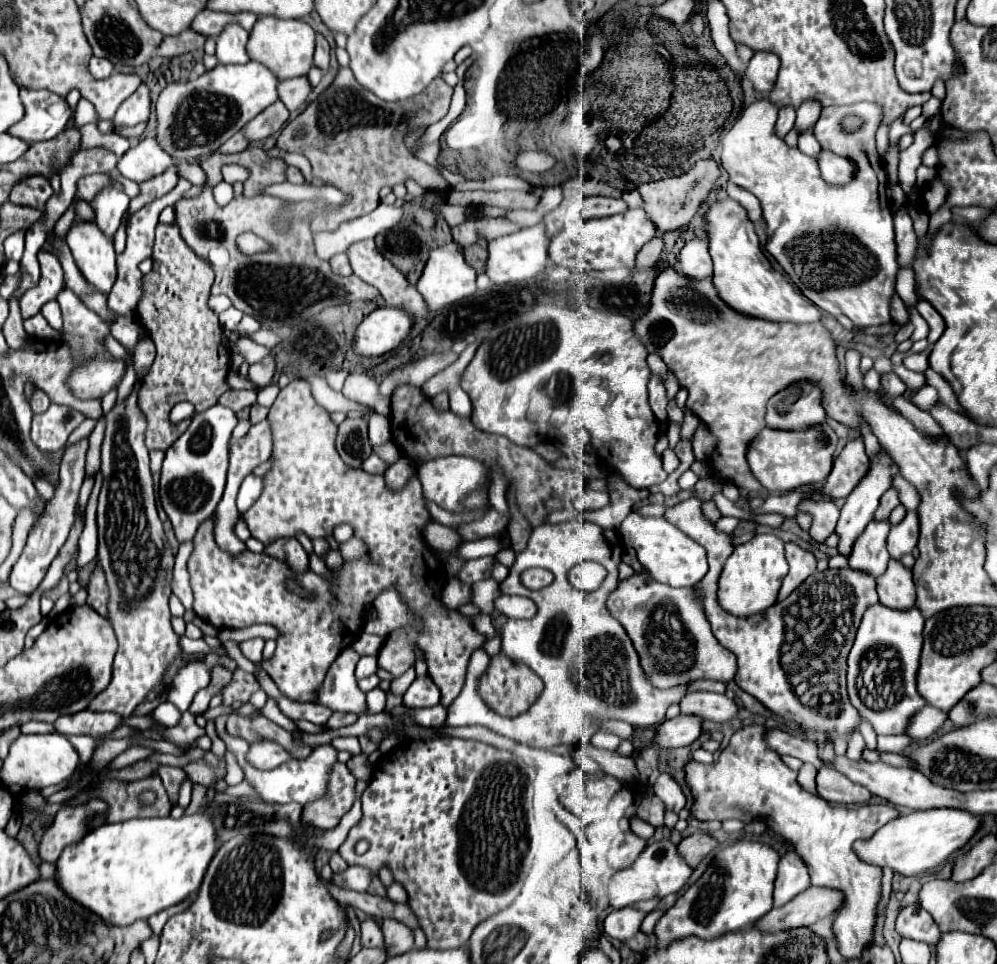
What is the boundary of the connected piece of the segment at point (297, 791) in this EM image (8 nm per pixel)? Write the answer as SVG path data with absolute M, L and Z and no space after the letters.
M218 716L214 720L216 724L216 736L226 744L226 750L232 752L240 764L240 768L244 770L246 780L250 782L250 786L256 790L256 794L264 800L264 802L274 802L274 804L288 804L288 802L298 802L298 804L308 804L312 800L318 798L326 798L328 796L328 780L330 780L330 772L332 766L338 762L338 750L332 744L326 746L318 746L312 750L312 754L308 758L302 760L290 760L278 768L272 770L258 770L254 766L250 766L250 762L246 762L246 754L248 754L248 742L244 738L232 736L226 732L224 726L224 716Z

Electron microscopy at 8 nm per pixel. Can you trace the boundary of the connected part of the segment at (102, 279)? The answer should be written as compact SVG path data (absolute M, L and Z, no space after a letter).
M76 222L66 244L76 260L86 284L100 294L108 294L116 282L116 254L112 238L104 236L94 222Z

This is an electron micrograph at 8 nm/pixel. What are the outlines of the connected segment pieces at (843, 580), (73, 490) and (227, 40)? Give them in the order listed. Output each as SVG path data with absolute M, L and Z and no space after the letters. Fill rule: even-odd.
M688 498L668 508L666 514L676 528L702 544L708 552L710 570L692 590L704 606L704 614L712 624L716 640L736 656L738 674L734 676L734 682L738 686L754 686L754 696L766 700L764 706L770 712L786 716L786 720L802 724L802 728L816 726L820 732L838 736L850 736L856 732L862 718L846 694L846 658L864 610L878 602L874 578L850 568L828 568L826 572L814 572L808 576L786 600L776 602L764 614L754 618L730 616L716 602L716 582L726 558L734 550L732 534L716 530L716 526L702 514L700 506L702 502L698 498ZM798 670L808 686L798 686Z
M82 438L76 444L66 446L64 454L62 454L62 462L60 462L60 480L58 486L54 490L54 496L46 502L44 514L38 518L38 522L32 526L28 542L18 558L18 562L14 564L12 572L10 572L10 586L20 592L30 596L40 582L44 580L52 560L56 558L56 554L60 552L60 546L66 542L68 534L70 534L70 526L74 526L76 518L78 518L78 494L80 494L80 486L84 482L84 474L86 474L86 452L88 452L88 438Z
M230 24L216 40L216 58L220 64L246 64L250 60L246 52L250 34L238 24Z

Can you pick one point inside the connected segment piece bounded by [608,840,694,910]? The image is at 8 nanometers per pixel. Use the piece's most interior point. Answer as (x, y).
(660, 870)

